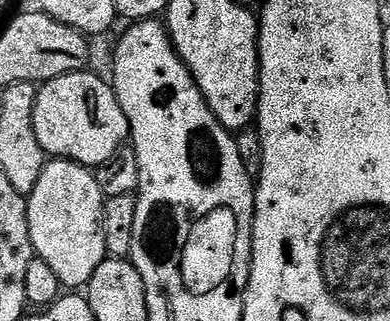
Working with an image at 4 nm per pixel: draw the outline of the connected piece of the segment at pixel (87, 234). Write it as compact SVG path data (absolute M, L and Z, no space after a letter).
M53 159L46 164L43 175L39 175L39 183L35 183L35 191L27 194L27 204L29 207L29 234L31 235L31 243L36 256L43 259L43 263L50 265L55 271L55 275L59 275L62 286L69 291L77 291L80 287L88 286L91 275L95 275L95 271L99 267L99 263L107 260L105 252L105 244L103 243L103 207L105 206L105 196L101 194L101 188L97 182L94 170L92 168L77 165L75 162L68 159Z

